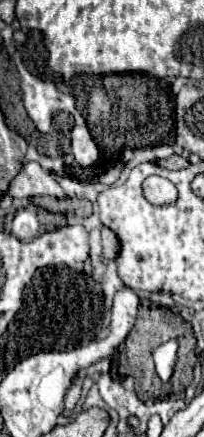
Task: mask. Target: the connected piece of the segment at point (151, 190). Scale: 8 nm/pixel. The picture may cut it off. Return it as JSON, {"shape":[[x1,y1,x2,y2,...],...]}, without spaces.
{"shape":[[157,175,145,179,143,189,145,189,145,197,155,205,167,205,177,199,175,185,163,177,157,177]]}

